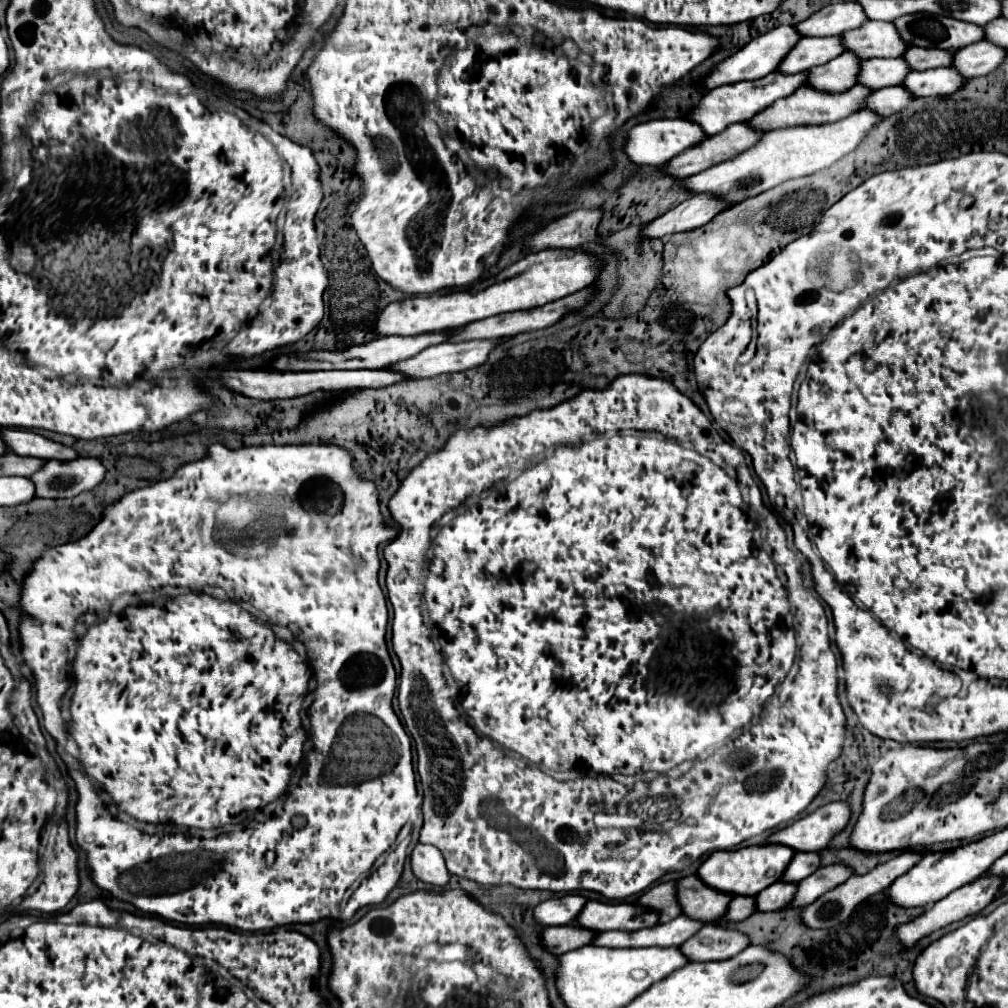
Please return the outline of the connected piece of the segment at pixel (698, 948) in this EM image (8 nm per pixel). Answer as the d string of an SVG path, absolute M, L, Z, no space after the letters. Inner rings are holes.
M705 923L695 937L681 945L681 951L691 961L723 961L741 953L747 945L751 945L749 935L723 925Z

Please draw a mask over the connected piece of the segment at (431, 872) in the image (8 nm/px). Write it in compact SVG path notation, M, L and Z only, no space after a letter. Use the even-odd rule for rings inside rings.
M417 843L411 853L411 869L415 877L433 887L443 887L449 881L449 871L441 851L433 845Z

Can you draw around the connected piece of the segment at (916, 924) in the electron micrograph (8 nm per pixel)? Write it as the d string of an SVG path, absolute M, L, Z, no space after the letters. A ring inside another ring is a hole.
M983 875L983 877L979 877L979 879L971 881L971 883L955 889L955 891L949 893L945 899L941 899L941 901L937 901L935 905L927 907L921 917L917 917L917 919L911 921L911 923L901 925L901 929L897 929L897 937L901 939L903 945L913 947L921 937L929 935L929 933L933 933L933 931L937 931L937 929L941 929L941 927L945 927L945 925L949 925L949 923L953 923L953 921L961 921L961 919L967 917L967 915L979 913L985 905L989 905L989 903L995 899L995 895L1001 891L1001 885L1003 885L1005 879L1007 879L1007 877L985 877L985 875Z

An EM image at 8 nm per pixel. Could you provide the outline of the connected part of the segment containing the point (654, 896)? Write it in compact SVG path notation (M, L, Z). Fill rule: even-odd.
M675 881L651 887L647 893L639 897L637 903L647 909L659 911L661 913L659 923L671 921L673 917L681 915L681 905L677 905L677 883Z

